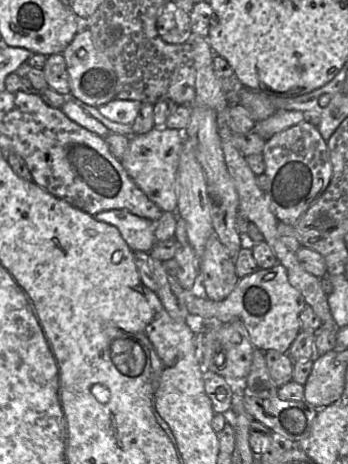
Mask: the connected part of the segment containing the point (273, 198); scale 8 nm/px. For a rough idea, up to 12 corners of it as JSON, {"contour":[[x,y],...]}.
{"contour":[[303,121],[268,139],[270,210],[294,225],[330,183],[327,141]]}

